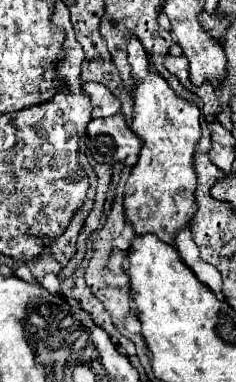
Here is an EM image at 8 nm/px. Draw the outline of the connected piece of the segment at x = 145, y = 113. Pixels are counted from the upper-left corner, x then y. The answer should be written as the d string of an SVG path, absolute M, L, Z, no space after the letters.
M136 38L128 40L128 62L136 78L134 118L130 128L144 146L126 182L124 212L136 234L156 234L162 242L174 244L178 230L186 228L196 214L194 152L202 136L198 122L200 110L176 96L162 76L148 72L148 54Z

